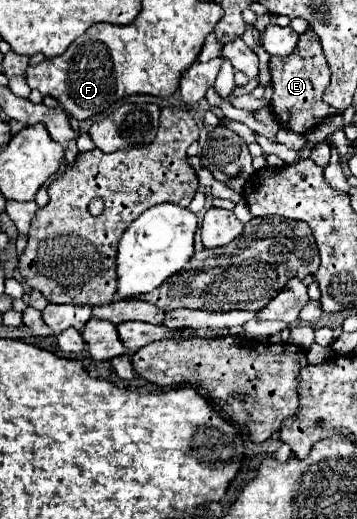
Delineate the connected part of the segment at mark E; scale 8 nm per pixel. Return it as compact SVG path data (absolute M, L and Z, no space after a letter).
M307 28L307 32L299 36L299 46L295 46L295 50L287 58L271 56L269 68L271 68L271 78L273 78L271 108L277 114L281 128L303 134L315 128L319 120L337 114L337 110L331 110L331 106L327 106L321 98L329 82L329 66L319 46L319 36L311 28Z

